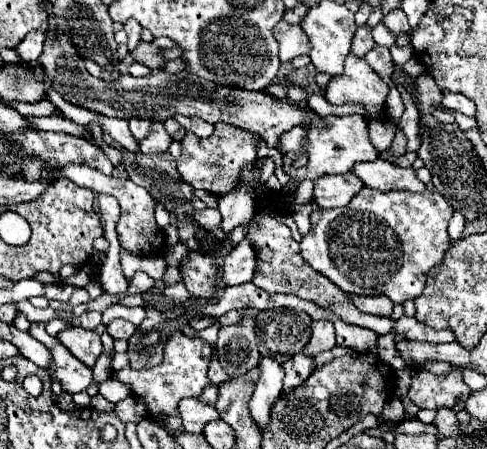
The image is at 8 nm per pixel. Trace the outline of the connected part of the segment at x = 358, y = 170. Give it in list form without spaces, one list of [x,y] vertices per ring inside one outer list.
[[[375,159],[371,163],[359,163],[355,165],[353,173],[371,189],[377,191],[413,191],[413,193],[423,193],[425,183],[419,181],[417,173],[413,167],[395,167],[385,159]]]

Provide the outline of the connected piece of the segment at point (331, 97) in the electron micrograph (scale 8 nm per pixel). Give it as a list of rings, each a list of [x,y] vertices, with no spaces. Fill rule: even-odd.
[[[349,55],[345,61],[345,71],[341,77],[329,81],[325,99],[331,105],[343,103],[359,103],[365,109],[365,119],[381,119],[385,117],[385,101],[389,95],[387,83],[355,55]]]

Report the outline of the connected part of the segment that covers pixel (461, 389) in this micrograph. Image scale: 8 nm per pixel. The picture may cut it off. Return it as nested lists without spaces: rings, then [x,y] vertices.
[[[419,367],[413,375],[409,399],[419,409],[451,409],[459,399],[469,399],[471,389],[463,383],[461,371],[451,371],[447,377],[435,377],[425,367]]]

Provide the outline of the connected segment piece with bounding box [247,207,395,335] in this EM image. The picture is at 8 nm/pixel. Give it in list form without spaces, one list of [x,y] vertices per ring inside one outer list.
[[[257,207],[257,213],[253,219],[259,223],[259,227],[247,231],[247,237],[251,237],[251,241],[255,241],[255,247],[259,249],[259,269],[253,277],[253,283],[257,287],[265,289],[267,293],[289,293],[289,295],[297,295],[301,299],[315,301],[317,305],[335,311],[345,323],[371,329],[377,335],[389,333],[393,329],[395,321],[387,319],[387,317],[375,317],[375,315],[359,313],[359,309],[355,309],[355,305],[351,305],[351,301],[347,301],[345,293],[337,285],[333,285],[327,277],[313,271],[311,265],[299,255],[299,243],[293,241],[291,229],[285,223],[279,223],[277,219],[273,219],[271,209],[273,207]]]

